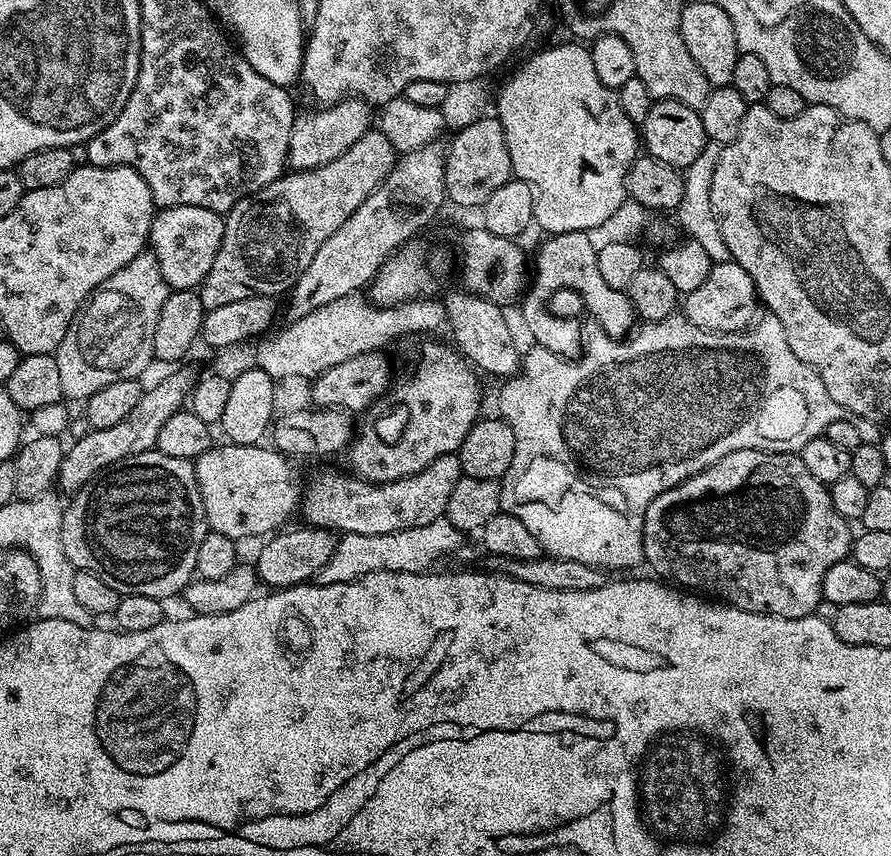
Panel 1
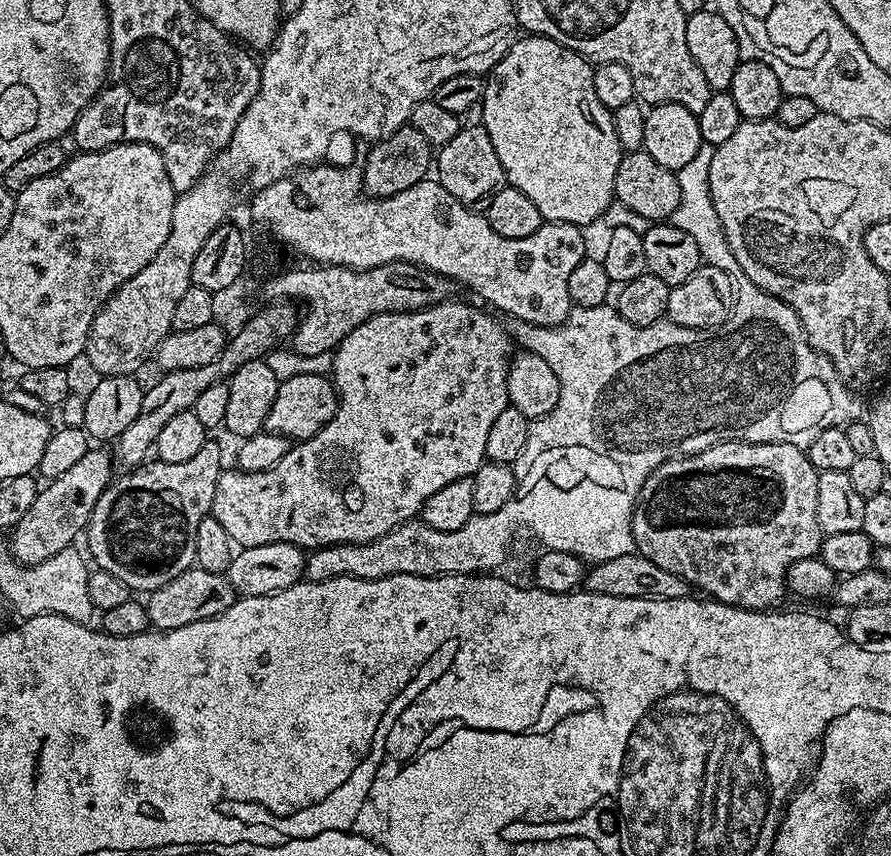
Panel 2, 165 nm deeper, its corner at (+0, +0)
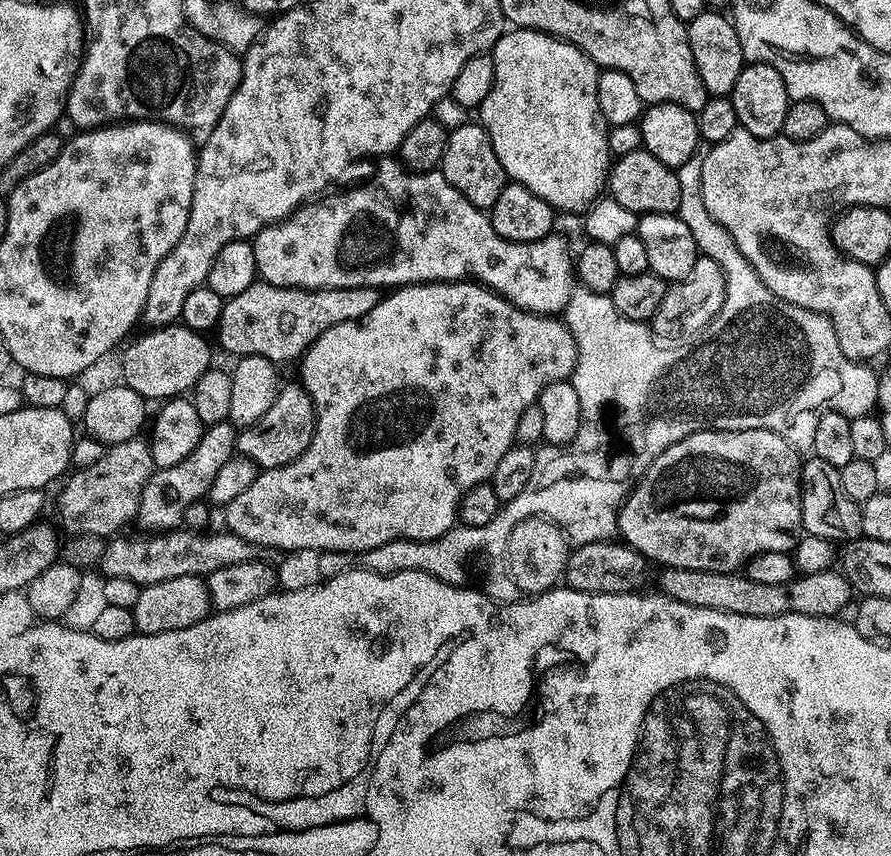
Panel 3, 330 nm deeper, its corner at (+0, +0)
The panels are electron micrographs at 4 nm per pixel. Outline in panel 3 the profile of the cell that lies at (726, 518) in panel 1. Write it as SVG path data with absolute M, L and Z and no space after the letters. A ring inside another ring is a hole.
M730 430L729 432L695 432L662 450L658 458L649 466L644 475L636 481L625 501L618 509L616 526L623 543L638 550L653 565L664 568L685 568L686 570L714 570L715 572L735 572L747 564L751 556L760 552L786 552L795 549L796 541L802 535L802 510L800 509L800 469L802 460L797 449L791 448L782 437L770 430Z

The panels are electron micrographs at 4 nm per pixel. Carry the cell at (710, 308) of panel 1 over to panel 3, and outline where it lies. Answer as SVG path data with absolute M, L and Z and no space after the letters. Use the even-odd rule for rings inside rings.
M697 255L690 274L668 284L662 304L652 316L650 327L653 337L660 342L687 342L700 332L722 310L726 294L726 278L722 266L714 258Z

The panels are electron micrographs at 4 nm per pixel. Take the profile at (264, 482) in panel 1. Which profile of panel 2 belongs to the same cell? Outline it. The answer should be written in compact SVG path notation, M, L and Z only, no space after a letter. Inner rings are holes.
M449 298L440 304L432 304L417 312L387 312L378 314L374 318L366 318L358 330L350 330L346 338L331 353L332 366L330 379L336 385L338 393L338 407L334 418L318 430L309 440L289 447L286 458L278 462L265 472L241 472L239 470L221 471L218 486L214 490L214 502L210 515L230 534L233 545L240 548L253 548L266 546L270 542L286 542L297 544L305 550L325 548L331 544L365 544L371 540L382 538L390 530L400 524L415 521L424 511L424 504L442 486L450 486L458 478L472 476L486 463L486 437L490 434L490 426L498 419L502 410L510 407L508 403L508 365L514 352L514 344L508 334L508 329L503 323L495 320L497 317L483 307L475 308L472 304L463 304L457 298Z

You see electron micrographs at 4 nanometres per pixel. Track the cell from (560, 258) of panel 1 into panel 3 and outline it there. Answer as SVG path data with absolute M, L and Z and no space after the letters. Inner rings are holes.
M380 158L375 161L376 173L369 184L361 188L352 188L341 196L328 196L317 199L315 202L305 203L298 208L287 220L272 224L269 228L263 228L251 241L254 250L254 262L256 263L256 275L263 283L282 286L283 288L305 288L310 290L326 290L327 288L378 288L381 290L395 290L406 284L423 284L425 282L455 282L469 276L475 278L484 287L492 289L500 296L507 298L511 304L524 308L528 312L541 314L563 313L566 302L570 298L574 287L574 256L566 245L565 237L557 234L544 236L534 242L514 242L498 235L492 225L491 215L483 208L476 208L438 170L435 172L413 172L409 170L399 159Z

